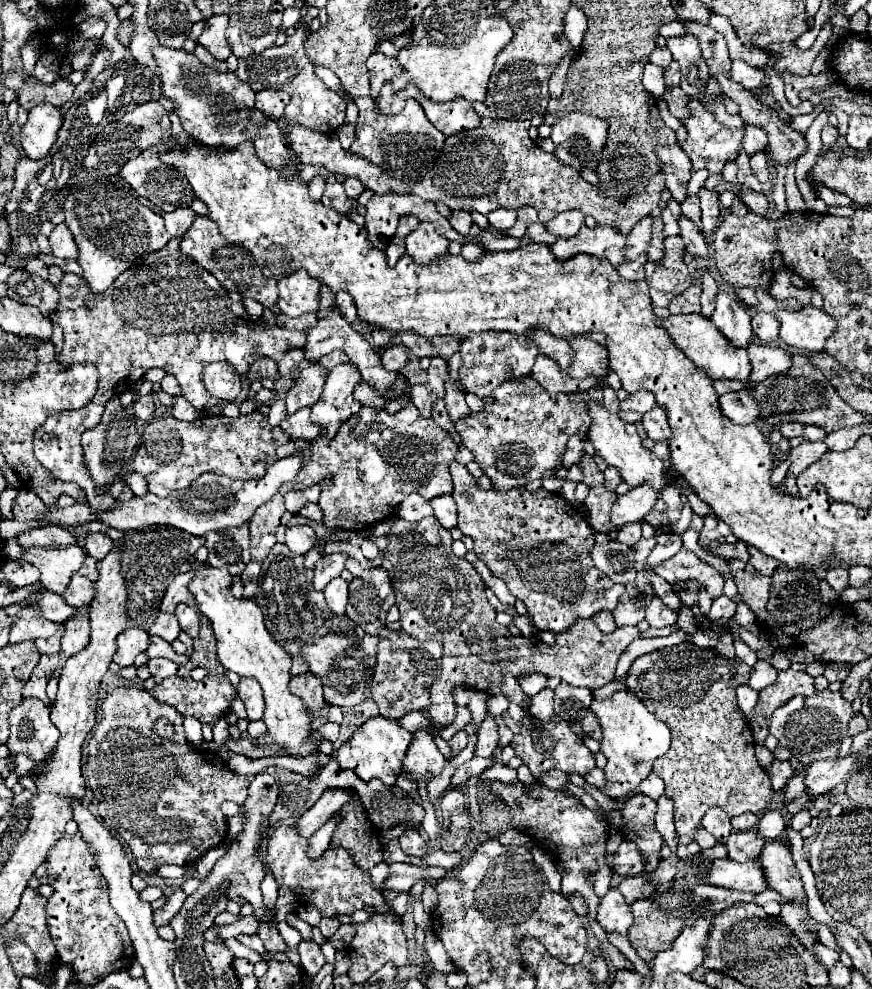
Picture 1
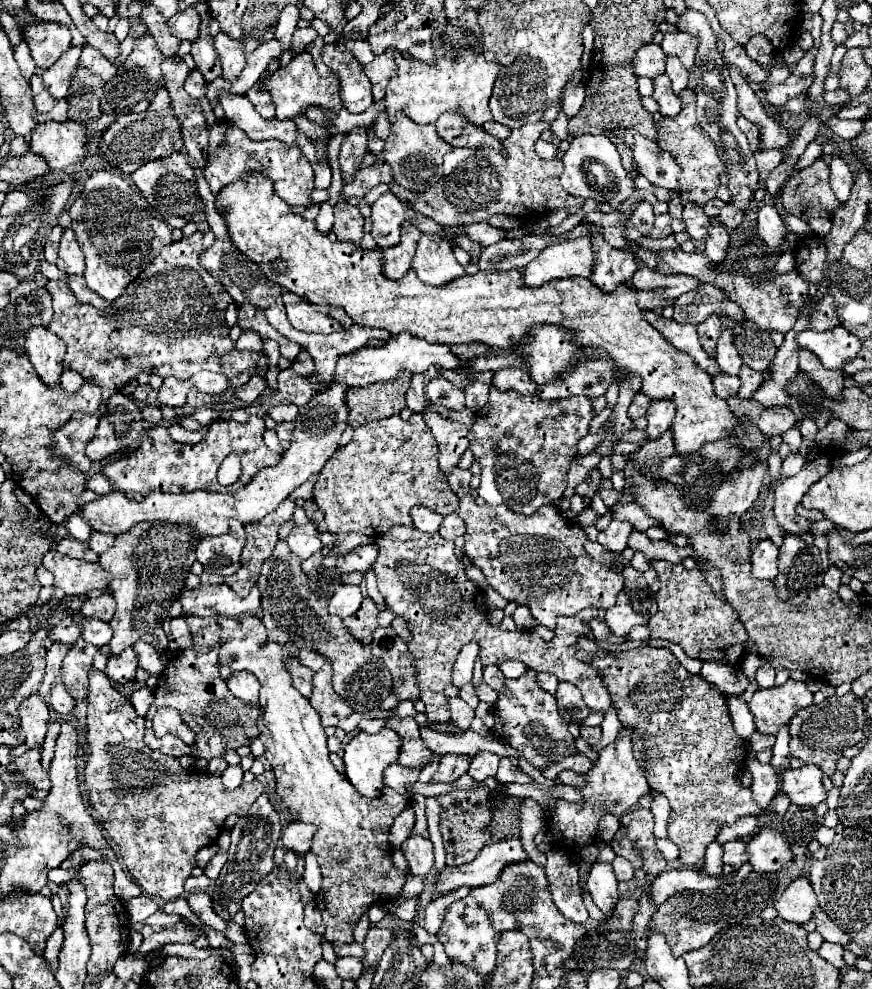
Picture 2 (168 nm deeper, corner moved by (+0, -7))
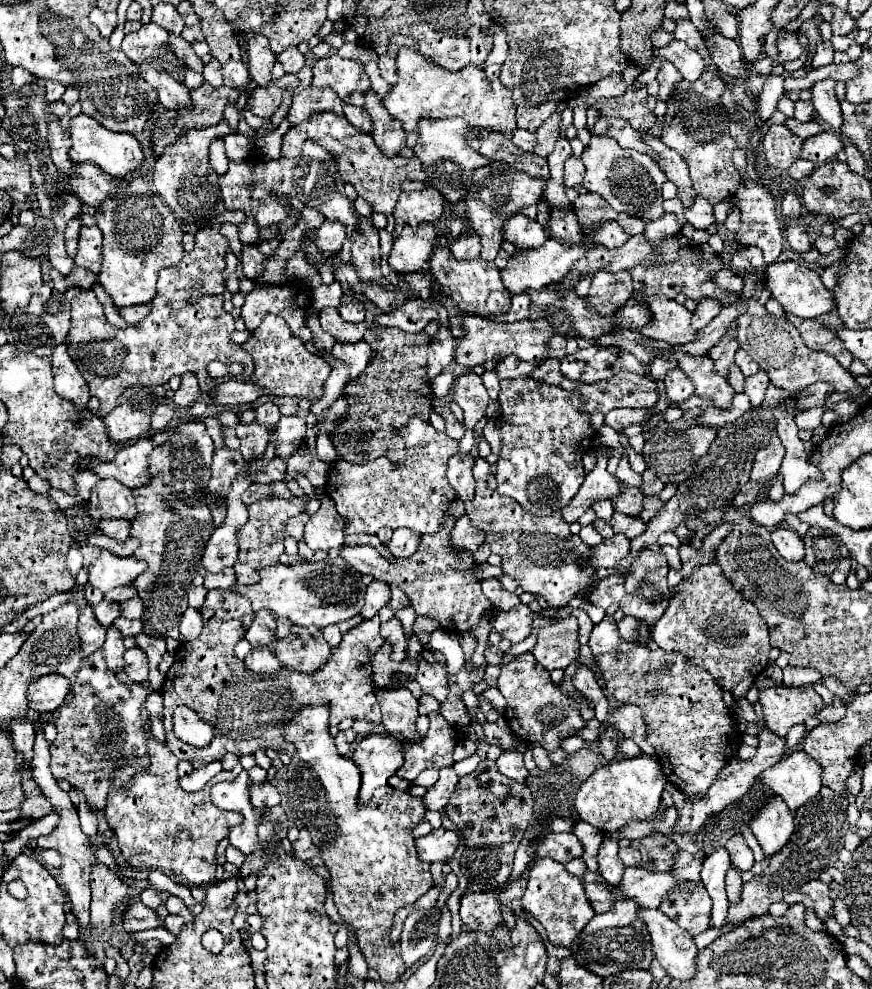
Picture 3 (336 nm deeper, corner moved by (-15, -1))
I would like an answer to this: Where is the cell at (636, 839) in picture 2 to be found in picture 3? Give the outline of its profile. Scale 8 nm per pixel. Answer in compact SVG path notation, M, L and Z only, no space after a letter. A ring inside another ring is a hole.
M651 832L649 836L641 840L631 840L631 846L637 848L643 856L641 868L657 872L657 870L669 870L677 856L677 846L673 840L669 840L661 832Z

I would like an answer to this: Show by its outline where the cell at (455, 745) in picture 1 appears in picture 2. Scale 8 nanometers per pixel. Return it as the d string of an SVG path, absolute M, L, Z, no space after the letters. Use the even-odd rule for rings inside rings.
M446 754L440 762L440 768L436 770L436 774L432 776L430 784L440 784L440 782L454 782L458 780L462 774L468 772L470 766L470 756L464 754Z

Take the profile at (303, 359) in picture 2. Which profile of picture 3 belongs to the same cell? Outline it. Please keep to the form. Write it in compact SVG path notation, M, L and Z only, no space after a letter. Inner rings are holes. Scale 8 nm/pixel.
M269 314L261 322L259 328L255 328L249 336L249 340L243 344L253 356L255 372L251 380L265 388L265 394L275 396L309 396L319 398L323 394L323 382L327 380L331 368L323 360L323 356L310 353L304 343L293 335L287 322L281 316Z

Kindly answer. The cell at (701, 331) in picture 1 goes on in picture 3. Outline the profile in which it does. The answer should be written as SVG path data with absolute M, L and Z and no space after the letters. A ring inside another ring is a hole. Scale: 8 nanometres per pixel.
M645 296L653 322L643 330L647 338L665 340L671 346L695 342L699 330L691 326L691 312L667 296Z

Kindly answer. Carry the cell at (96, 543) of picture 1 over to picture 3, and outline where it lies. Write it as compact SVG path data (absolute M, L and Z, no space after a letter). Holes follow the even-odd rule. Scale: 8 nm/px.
M101 520L99 528L109 538L115 538L117 542L125 542L129 538L129 520Z

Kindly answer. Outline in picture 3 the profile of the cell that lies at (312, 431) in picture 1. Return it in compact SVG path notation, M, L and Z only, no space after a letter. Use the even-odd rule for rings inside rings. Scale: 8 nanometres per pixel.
M281 416L275 428L275 444L279 458L287 460L303 442L305 432L307 432L307 424L303 416Z

